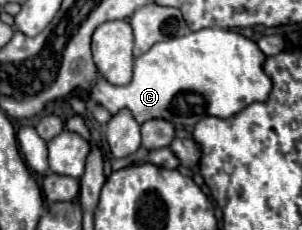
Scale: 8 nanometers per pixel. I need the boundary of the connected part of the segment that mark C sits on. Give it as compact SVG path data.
M208 27L208 29L200 29L200 31L194 31L184 37L174 37L174 39L152 45L150 51L136 57L134 77L124 87L116 87L112 83L108 83L98 73L96 83L84 95L86 95L86 99L104 107L110 115L116 115L122 109L130 109L132 117L136 119L138 125L142 125L150 119L164 119L176 127L192 127L192 125L196 125L196 121L200 121L206 115L226 119L226 117L240 113L244 107L248 107L254 101L266 101L266 97L272 89L272 81L268 81L268 77L262 71L264 57L266 55L258 49L258 45L252 39L242 37L240 33L234 33L228 29Z

